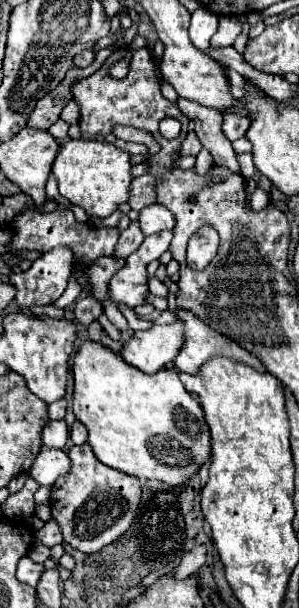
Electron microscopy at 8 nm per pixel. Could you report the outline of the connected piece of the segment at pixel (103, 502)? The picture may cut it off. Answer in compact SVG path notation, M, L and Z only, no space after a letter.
M89 443L71 447L69 459L73 463L71 473L57 479L51 489L51 519L59 523L63 543L81 553L97 553L129 529L137 515L141 483L137 477L113 471L97 461Z

